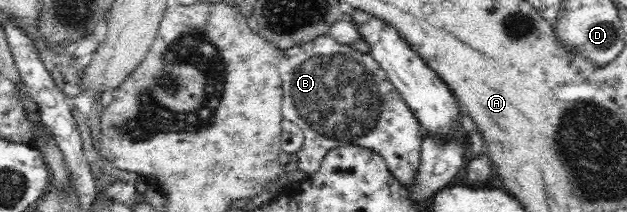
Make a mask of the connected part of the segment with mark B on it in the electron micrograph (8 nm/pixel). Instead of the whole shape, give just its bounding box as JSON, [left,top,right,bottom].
[278,34,423,189]

